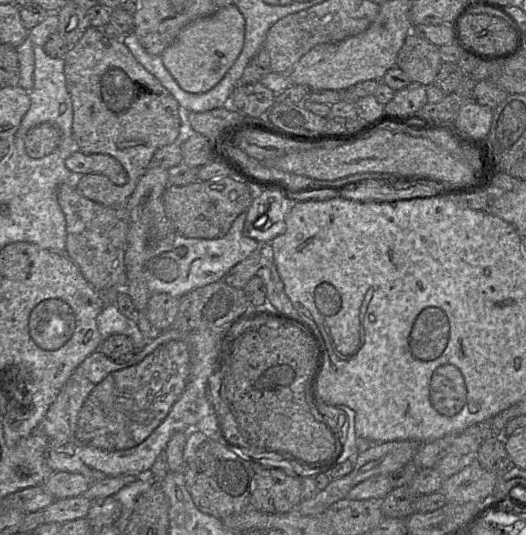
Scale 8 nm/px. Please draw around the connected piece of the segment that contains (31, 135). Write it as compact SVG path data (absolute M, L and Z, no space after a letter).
M42 123L30 129L25 137L25 151L33 159L51 154L59 145L61 132L52 123Z

